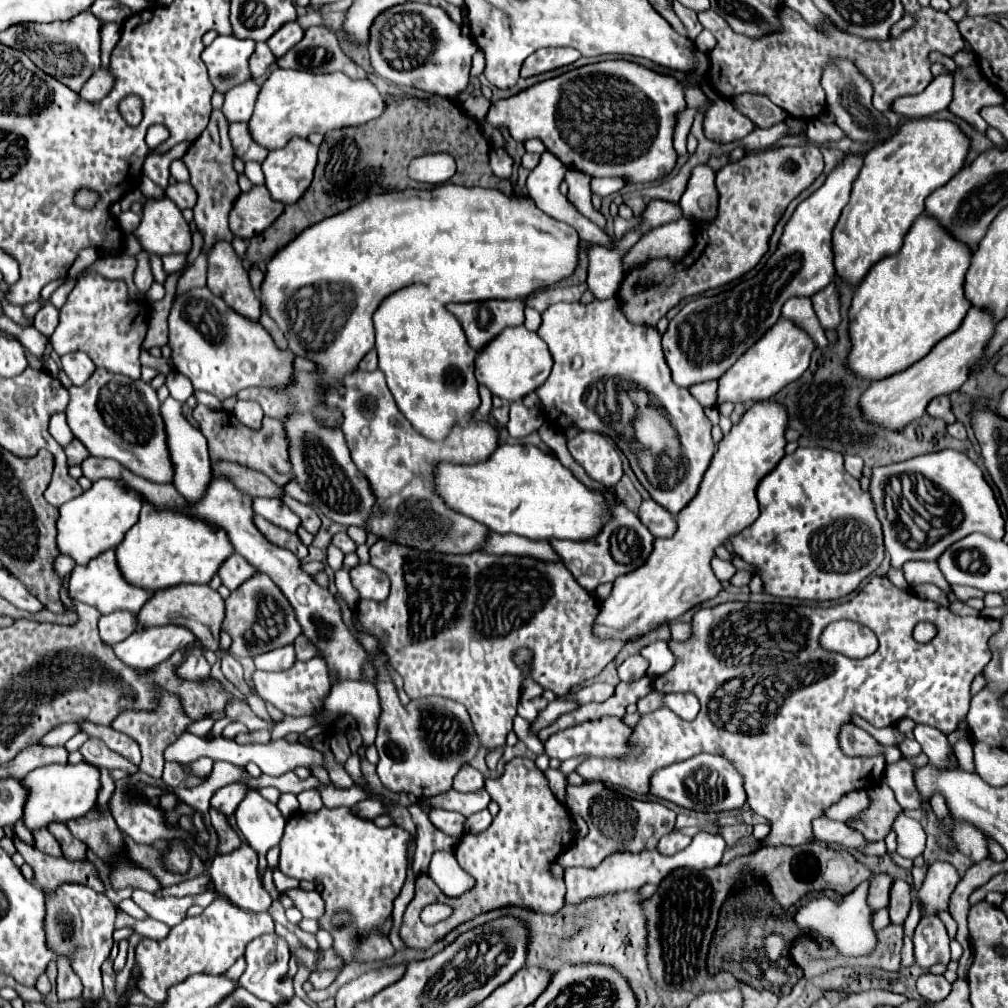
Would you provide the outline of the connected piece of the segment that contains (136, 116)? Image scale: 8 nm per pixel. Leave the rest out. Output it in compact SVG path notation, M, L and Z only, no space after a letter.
M127 96L120 102L119 111L128 125L138 125L143 117L142 101L137 96Z

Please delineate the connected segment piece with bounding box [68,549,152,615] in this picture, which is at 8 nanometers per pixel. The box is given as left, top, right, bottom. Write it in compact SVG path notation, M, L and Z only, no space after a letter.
M108 549L106 553L100 553L98 557L94 557L86 567L74 567L72 575L70 575L70 597L74 601L82 601L86 605L96 607L102 615L106 613L114 613L114 611L130 611L130 613L138 613L142 609L142 605L152 597L152 593L132 587L128 585L116 565L116 555L114 549Z

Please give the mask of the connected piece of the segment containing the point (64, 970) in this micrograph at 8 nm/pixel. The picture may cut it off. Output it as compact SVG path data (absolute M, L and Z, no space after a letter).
M58 955L56 963L58 963L56 989L58 989L60 1001L64 1001L64 999L78 999L82 995L82 983L80 983L80 977L72 969L70 957Z

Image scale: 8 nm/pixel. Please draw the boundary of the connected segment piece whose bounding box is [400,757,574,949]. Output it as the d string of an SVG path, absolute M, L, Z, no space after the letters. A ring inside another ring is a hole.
M514 757L506 764L501 777L486 779L484 788L492 800L496 801L498 805L502 803L502 809L494 817L492 827L488 827L482 833L464 835L454 849L454 855L458 857L458 865L462 865L462 869L466 869L466 873L470 873L474 877L474 889L470 889L470 893L464 893L462 897L446 897L438 889L438 885L434 885L434 881L430 881L428 875L416 877L416 895L408 903L408 909L404 913L402 931L400 931L406 947L428 949L430 945L434 945L434 941L440 941L442 937L446 937L446 933L450 933L458 925L462 925L462 923L466 923L466 921L470 921L470 919L474 919L482 913L488 913L492 909L522 907L522 909L530 909L530 911L536 911L536 913L556 913L564 905L564 893L566 893L564 879L554 877L550 867L552 867L552 863L556 863L556 859L566 849L566 841L570 843L574 839L574 831L568 829L568 835L566 835L566 807L548 789L548 781L546 781L544 773L534 765L534 761ZM430 903L448 903L448 905L454 907L454 913L448 919L428 927L420 921L420 911Z

